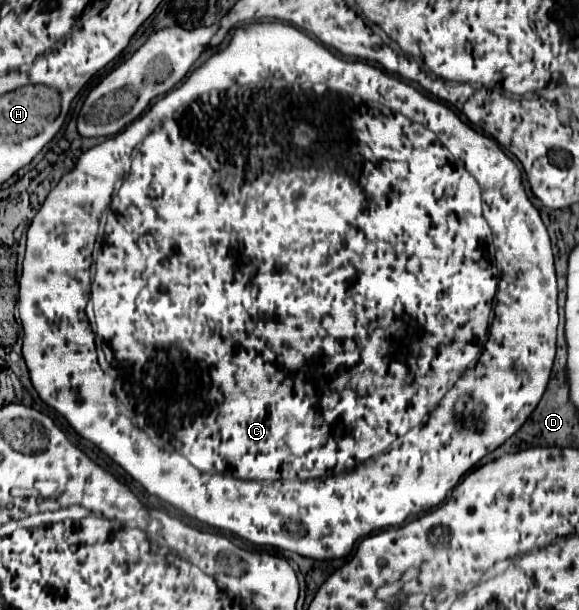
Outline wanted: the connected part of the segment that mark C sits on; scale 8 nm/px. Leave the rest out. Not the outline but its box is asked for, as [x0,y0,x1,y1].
[18,22,559,560]

